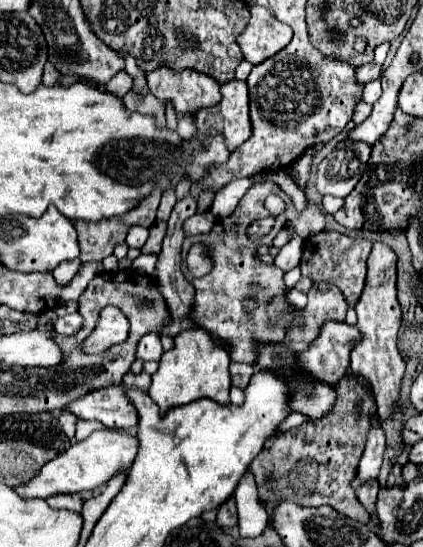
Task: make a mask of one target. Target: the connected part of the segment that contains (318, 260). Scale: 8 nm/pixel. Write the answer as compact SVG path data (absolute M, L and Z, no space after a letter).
M319 232L315 236L311 236L309 240L305 240L303 246L303 256L301 256L301 274L311 278L313 282L331 282L335 284L341 294L345 296L349 306L355 306L363 286L365 286L365 274L367 274L367 258L371 254L371 242L369 240L353 240L349 236L343 236L339 232Z

